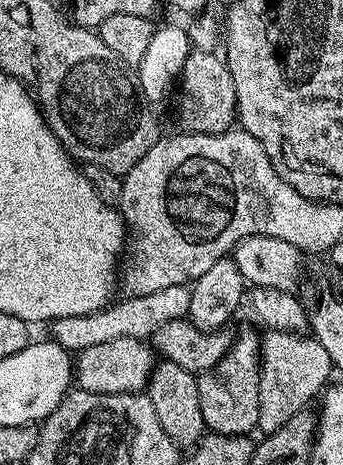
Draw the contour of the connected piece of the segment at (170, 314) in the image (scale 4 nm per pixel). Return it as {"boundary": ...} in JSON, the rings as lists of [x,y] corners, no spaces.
{"boundary":[[[187,286],[161,288],[161,292],[149,292],[145,296],[120,297],[103,307],[85,316],[65,316],[50,323],[50,337],[61,348],[68,352],[78,352],[85,348],[93,348],[93,344],[105,344],[105,340],[121,340],[122,338],[154,339],[157,328],[169,320],[187,318],[189,315],[189,300],[191,291]]]}

